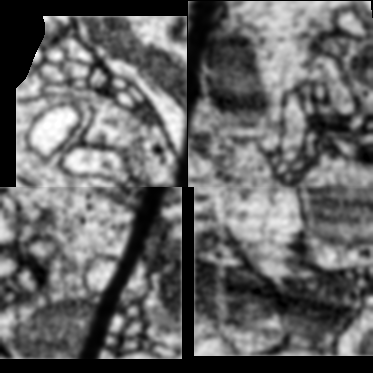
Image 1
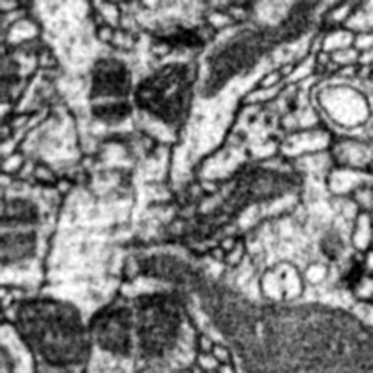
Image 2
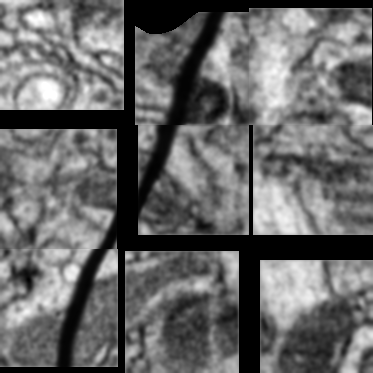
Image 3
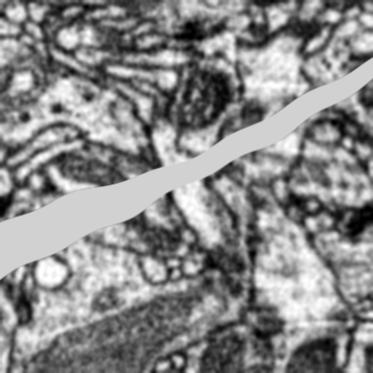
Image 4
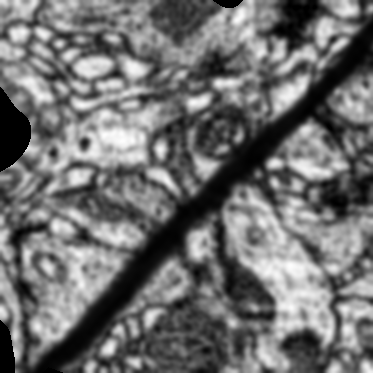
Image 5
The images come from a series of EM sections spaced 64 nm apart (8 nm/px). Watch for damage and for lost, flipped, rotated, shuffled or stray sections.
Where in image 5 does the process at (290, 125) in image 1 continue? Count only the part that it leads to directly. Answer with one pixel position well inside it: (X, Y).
(312, 151)

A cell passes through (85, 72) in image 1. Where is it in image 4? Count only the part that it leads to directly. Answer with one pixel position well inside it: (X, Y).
(1, 26)

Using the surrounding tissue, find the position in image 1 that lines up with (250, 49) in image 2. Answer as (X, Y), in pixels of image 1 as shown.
(165, 73)

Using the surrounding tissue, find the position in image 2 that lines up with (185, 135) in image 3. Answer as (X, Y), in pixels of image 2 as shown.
(174, 153)

